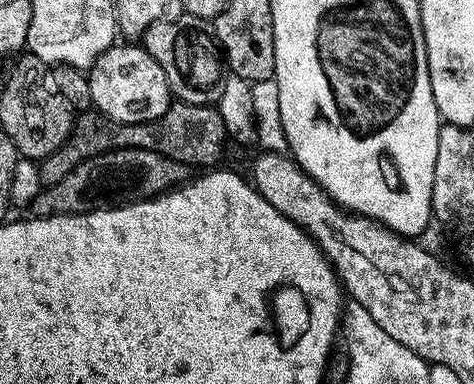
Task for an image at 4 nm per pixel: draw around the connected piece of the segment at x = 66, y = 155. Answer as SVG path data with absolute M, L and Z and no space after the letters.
M176 100L169 107L169 111L165 111L165 115L145 125L122 125L110 121L98 111L83 111L76 116L66 143L42 158L38 167L44 186L61 183L61 179L65 179L65 175L69 175L73 167L111 149L148 149L157 151L169 159L177 159L188 167L215 167L222 162L219 160L223 157L223 144L228 144L228 141L226 127L223 126L221 115L215 105L190 105Z

